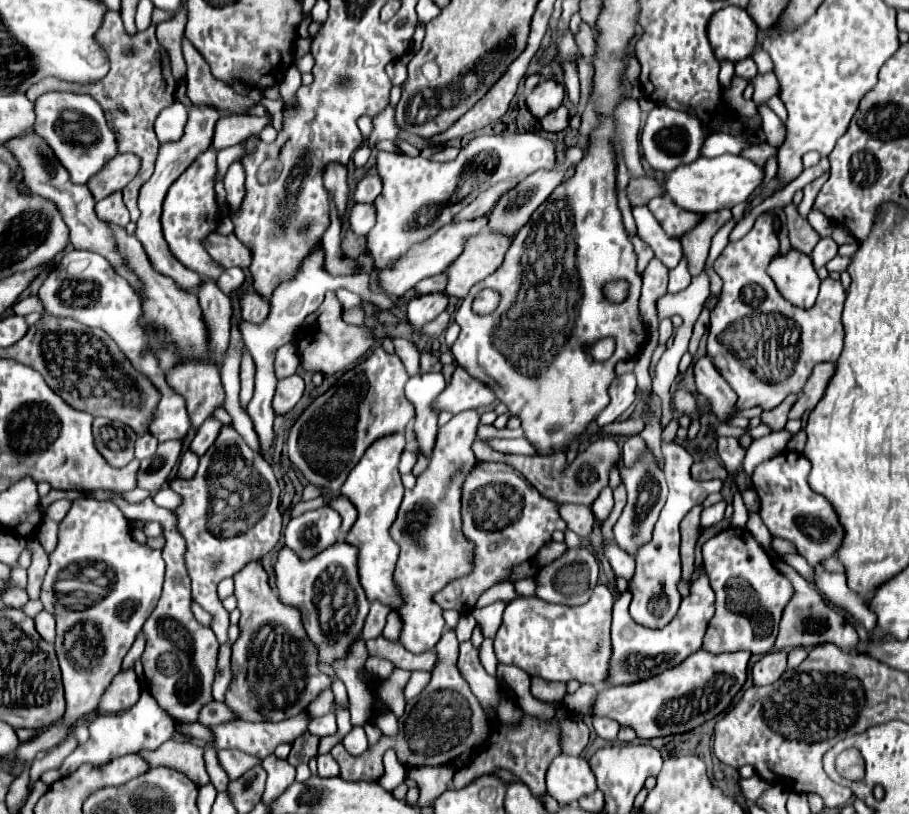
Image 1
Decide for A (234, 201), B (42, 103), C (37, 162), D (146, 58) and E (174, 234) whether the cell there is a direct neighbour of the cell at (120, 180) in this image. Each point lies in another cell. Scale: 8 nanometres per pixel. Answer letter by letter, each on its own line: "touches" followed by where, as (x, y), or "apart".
A: apart
B: touches (100, 168)
C: touches (90, 192)
D: touches (138, 168)
E: apart

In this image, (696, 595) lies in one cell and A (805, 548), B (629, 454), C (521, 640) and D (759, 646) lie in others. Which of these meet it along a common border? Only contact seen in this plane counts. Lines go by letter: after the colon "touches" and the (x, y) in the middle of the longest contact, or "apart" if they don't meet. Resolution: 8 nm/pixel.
A: apart
B: apart
C: touches (611, 642)
D: touches (714, 605)

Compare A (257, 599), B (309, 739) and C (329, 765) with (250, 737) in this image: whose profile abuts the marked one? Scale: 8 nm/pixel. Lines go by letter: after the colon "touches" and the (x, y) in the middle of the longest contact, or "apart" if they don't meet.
A: touches (272, 721)
B: touches (299, 735)
C: apart

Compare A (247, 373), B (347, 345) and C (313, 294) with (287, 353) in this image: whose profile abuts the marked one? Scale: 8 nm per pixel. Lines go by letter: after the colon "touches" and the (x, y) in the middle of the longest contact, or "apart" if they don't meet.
A: apart
B: touches (298, 356)
C: touches (274, 358)

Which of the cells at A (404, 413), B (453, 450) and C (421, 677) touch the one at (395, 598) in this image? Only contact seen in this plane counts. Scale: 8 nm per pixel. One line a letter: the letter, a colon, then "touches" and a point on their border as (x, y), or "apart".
A: touches (364, 454)
B: touches (399, 552)
C: apart

